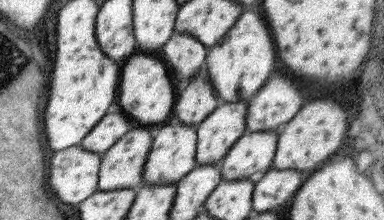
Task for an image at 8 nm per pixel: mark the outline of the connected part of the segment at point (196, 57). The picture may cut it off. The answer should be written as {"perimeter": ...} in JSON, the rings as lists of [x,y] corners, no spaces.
{"perimeter":[[[173,31],[157,54],[168,67],[175,86],[180,88],[204,67],[205,52],[205,46],[190,33]]]}

